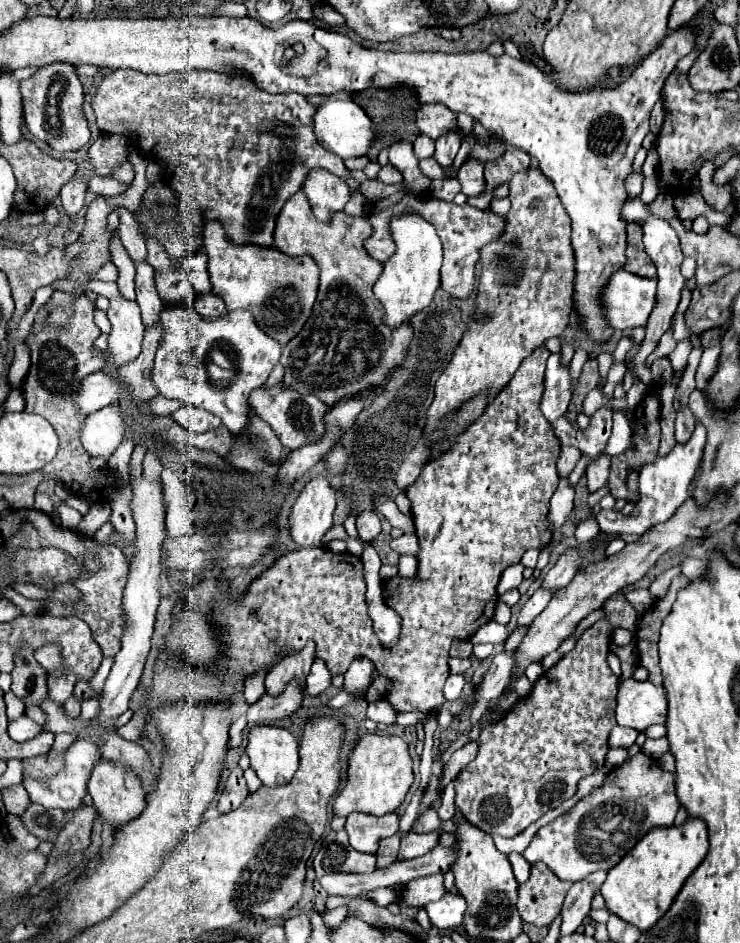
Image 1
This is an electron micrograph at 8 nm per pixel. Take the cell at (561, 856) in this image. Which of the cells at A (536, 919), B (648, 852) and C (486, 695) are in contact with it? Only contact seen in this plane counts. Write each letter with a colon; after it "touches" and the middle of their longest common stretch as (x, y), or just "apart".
A: touches (552, 872)
B: touches (638, 842)
C: apart

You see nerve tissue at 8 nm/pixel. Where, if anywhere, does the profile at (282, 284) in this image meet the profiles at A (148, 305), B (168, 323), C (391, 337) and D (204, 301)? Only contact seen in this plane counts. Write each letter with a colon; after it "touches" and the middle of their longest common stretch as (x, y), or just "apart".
A: apart
B: touches (257, 325)
C: touches (318, 285)
D: touches (221, 300)

